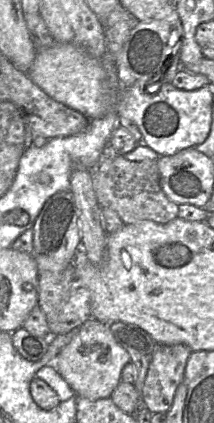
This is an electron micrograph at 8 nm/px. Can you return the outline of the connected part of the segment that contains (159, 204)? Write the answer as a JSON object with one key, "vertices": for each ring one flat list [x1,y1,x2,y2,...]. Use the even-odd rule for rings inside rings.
{"vertices":[[123,155,103,157,90,169,92,184,102,208,115,211,124,224,150,220,165,224,178,217,178,204,170,201,161,186,157,160,129,161]]}

